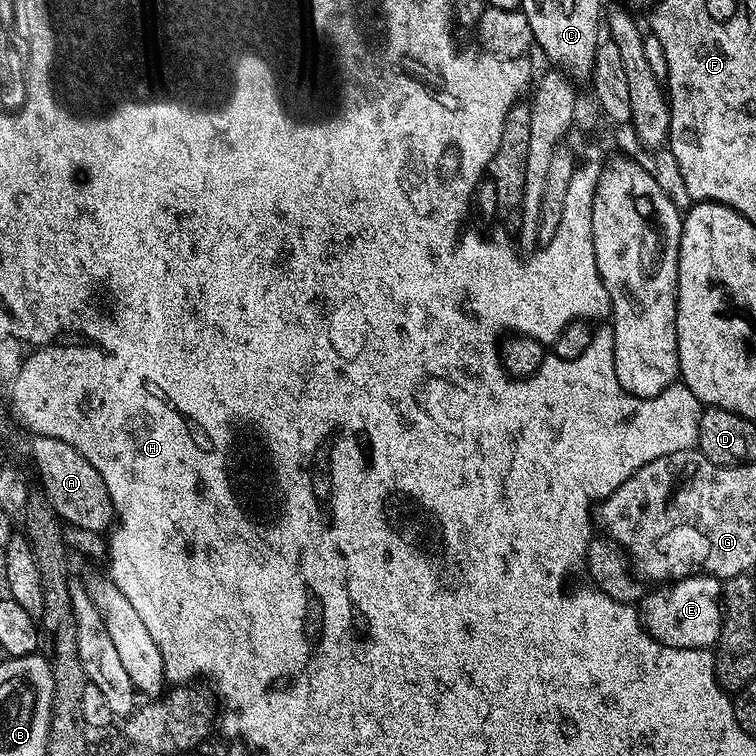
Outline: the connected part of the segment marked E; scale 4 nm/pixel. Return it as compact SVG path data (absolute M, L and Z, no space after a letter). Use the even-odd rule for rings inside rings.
M699 575L686 576L684 579L669 583L667 586L657 587L660 588L657 592L649 591L642 601L644 629L659 644L665 644L671 648L711 649L720 633L720 621L722 619L721 587L721 581L717 577Z

